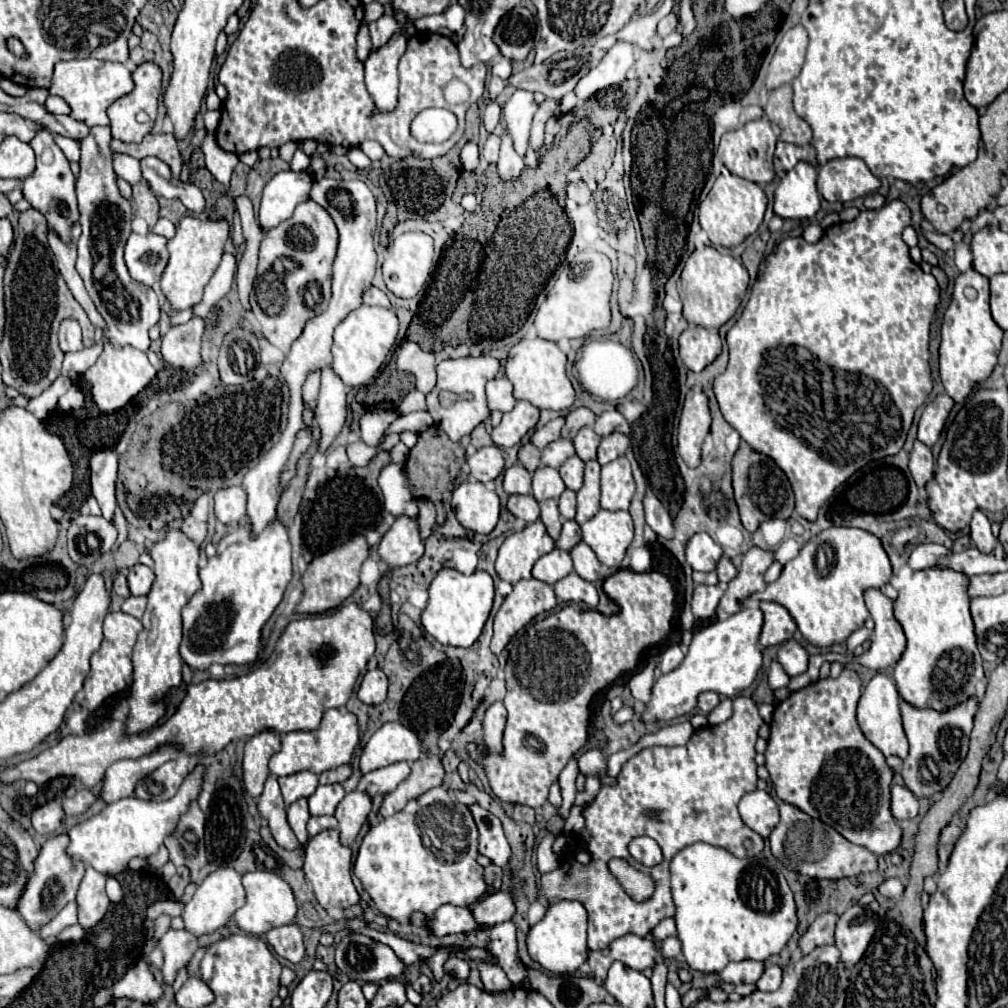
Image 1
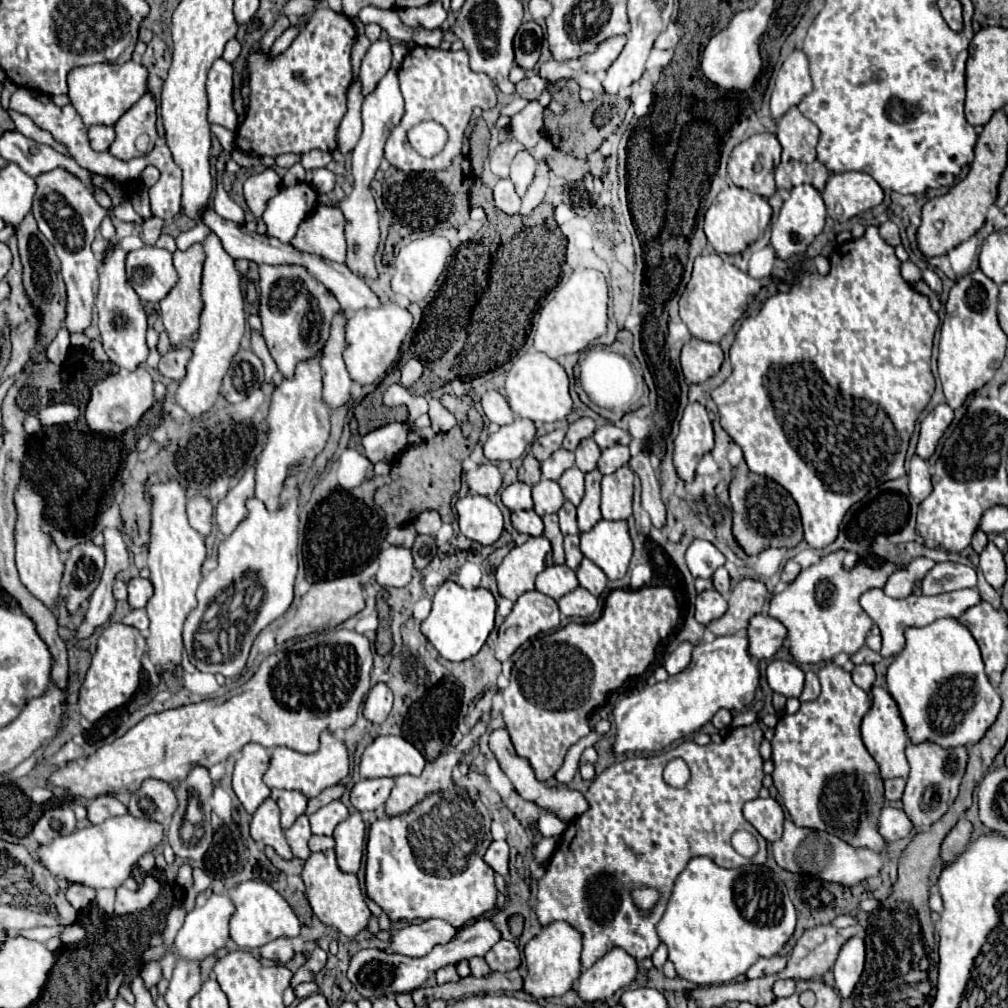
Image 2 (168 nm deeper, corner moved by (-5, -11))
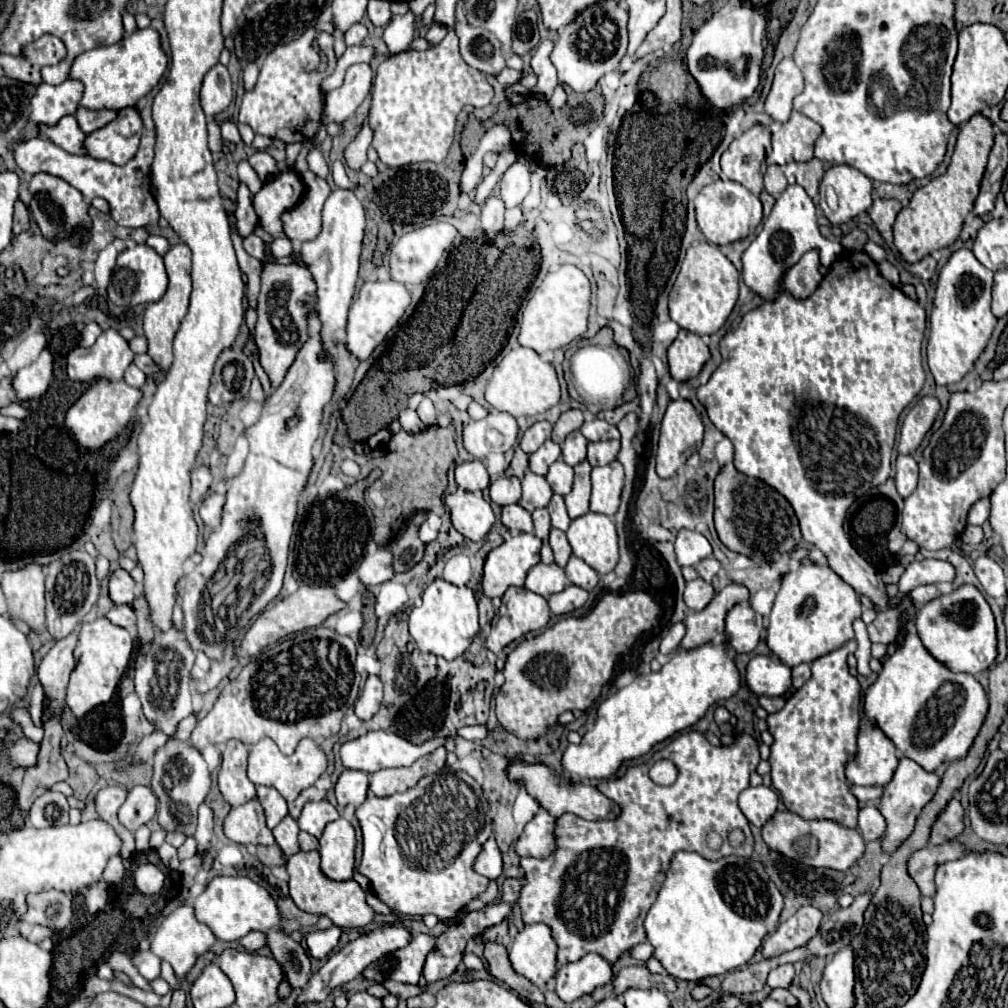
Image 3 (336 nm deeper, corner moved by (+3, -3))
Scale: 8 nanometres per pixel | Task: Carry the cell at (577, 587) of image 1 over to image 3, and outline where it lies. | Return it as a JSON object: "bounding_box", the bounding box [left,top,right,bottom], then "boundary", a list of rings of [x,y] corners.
{"bounding_box":[549,585,587,615],"boundary":[[[569,585],[563,591],[549,597],[549,609],[553,615],[567,615],[567,613],[583,607],[585,601],[587,601],[587,591],[583,591],[581,587]]]}

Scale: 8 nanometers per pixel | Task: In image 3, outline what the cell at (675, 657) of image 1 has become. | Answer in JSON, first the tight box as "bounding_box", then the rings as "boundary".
{"bounding_box":[661,623,685,655],"boundary":[[[675,623],[669,627],[667,635],[663,637],[661,641],[661,653],[667,655],[667,653],[673,653],[677,649],[677,645],[681,643],[681,639],[685,637],[685,625],[683,623]]]}

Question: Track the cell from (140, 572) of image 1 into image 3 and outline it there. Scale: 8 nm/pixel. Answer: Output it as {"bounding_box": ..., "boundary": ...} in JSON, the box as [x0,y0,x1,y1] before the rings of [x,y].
{"bounding_box":[109,569,135,605],"boundary":[[[115,569],[109,577],[109,597],[115,605],[131,605],[135,599],[135,581],[123,569]]]}

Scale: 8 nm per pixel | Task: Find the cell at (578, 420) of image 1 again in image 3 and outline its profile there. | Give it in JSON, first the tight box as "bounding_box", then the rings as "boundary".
{"bounding_box":[551,409,583,445],"boundary":[[[567,409],[565,413],[561,413],[561,417],[557,419],[557,423],[553,425],[551,439],[561,445],[561,443],[565,441],[565,437],[567,437],[571,431],[579,429],[581,425],[583,425],[583,413],[581,413],[579,409]]]}

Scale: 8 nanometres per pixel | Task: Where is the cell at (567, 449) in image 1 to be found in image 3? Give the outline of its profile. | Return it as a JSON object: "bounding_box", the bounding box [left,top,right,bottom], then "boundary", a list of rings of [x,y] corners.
{"bounding_box":[529,439,561,475],"boundary":[[[547,439],[547,443],[543,443],[535,453],[529,455],[529,469],[537,475],[545,475],[549,465],[555,463],[559,455],[561,455],[561,447],[551,439]]]}

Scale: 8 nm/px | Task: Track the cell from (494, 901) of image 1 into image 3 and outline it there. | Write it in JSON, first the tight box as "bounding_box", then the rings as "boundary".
{"bounding_box":[363,933,435,983],"boundary":[[[417,933],[413,935],[411,943],[407,943],[407,947],[387,953],[375,963],[371,963],[363,971],[363,977],[377,983],[385,979],[393,979],[399,983],[417,983],[421,977],[425,957],[433,947],[435,947],[435,939],[431,935]]]}

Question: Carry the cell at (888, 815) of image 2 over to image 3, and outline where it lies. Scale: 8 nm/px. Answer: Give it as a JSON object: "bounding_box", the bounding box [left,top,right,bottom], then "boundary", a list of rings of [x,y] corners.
{"bounding_box":[857,807,887,841],"boundary":[[[863,807],[863,809],[859,809],[857,829],[859,829],[859,833],[863,835],[865,841],[879,839],[885,833],[885,827],[887,827],[887,823],[885,823],[885,819],[879,813],[877,807]]]}

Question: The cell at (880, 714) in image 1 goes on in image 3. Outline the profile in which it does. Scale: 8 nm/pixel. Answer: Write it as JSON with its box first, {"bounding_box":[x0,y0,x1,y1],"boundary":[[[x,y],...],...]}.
{"bounding_box":[845,725,897,787],"boundary":[[[865,725],[857,739],[857,753],[845,765],[845,777],[851,785],[885,787],[897,767],[895,745],[873,725]]]}

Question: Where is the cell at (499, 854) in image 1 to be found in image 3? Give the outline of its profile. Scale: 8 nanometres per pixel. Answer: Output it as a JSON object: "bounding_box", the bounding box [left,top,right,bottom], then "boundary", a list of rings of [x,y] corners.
{"bounding_box":[473,839,503,879],"boundary":[[[487,839],[487,843],[483,845],[483,851],[477,855],[475,863],[473,863],[473,869],[487,877],[487,879],[497,879],[501,875],[501,869],[503,869],[503,861],[501,861],[501,851],[495,843],[495,839]]]}

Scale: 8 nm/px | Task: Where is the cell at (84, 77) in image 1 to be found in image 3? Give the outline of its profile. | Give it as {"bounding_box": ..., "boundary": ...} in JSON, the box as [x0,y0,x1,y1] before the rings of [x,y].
{"bounding_box":[69,27,167,109],"boundary":[[[153,27],[135,29],[131,35],[125,35],[119,43],[107,47],[95,47],[81,53],[69,77],[79,79],[85,85],[81,107],[87,109],[123,109],[135,107],[135,103],[145,97],[167,71],[167,55],[161,49],[161,35]]]}

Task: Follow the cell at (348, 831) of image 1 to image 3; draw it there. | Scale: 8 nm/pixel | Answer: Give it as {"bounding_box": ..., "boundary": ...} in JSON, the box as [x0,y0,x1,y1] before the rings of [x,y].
{"bounding_box":[319,819,355,881],"boundary":[[[337,819],[325,827],[319,839],[321,871],[333,881],[349,881],[355,871],[355,829],[349,821]]]}

